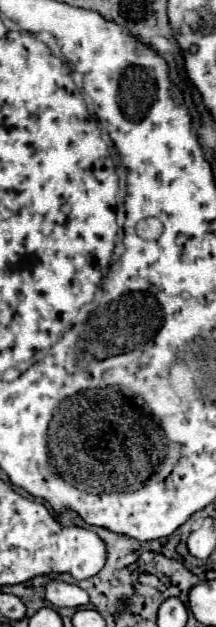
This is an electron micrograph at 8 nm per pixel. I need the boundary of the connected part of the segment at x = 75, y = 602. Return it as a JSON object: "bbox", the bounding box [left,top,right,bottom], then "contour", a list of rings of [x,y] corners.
{"bbox":[46,580,90,608],"contour":[[[52,580],[46,586],[46,600],[58,608],[68,606],[68,608],[82,608],[90,602],[88,594],[78,588],[76,584],[66,584],[60,580]]]}

